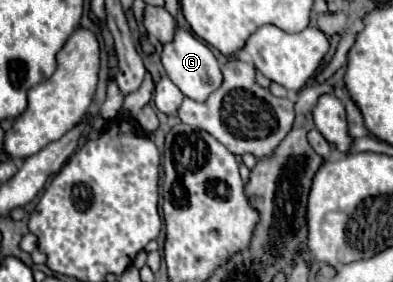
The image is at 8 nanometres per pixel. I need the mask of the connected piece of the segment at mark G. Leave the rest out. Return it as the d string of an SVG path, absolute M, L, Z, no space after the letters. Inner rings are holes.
M176 27L174 39L170 43L164 43L160 59L162 59L162 65L164 65L170 81L186 97L192 97L194 101L204 101L208 97L208 93L212 93L212 89L216 89L220 85L218 59L214 57L214 53L210 51L210 47L204 41L200 41L196 35L192 35L190 31L186 31L182 27Z

